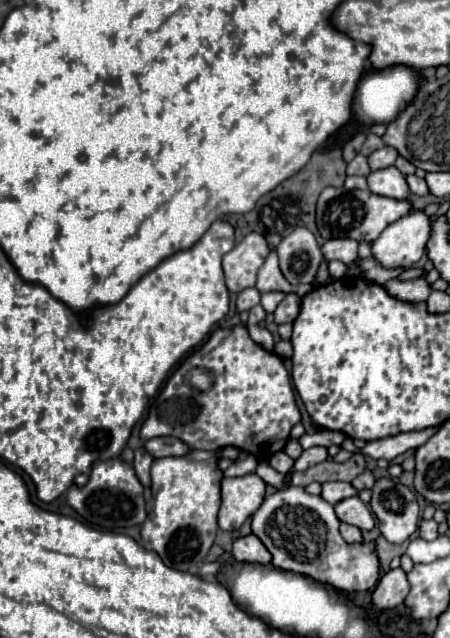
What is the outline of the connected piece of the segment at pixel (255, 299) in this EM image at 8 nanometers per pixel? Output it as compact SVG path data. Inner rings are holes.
M245 288L243 292L239 292L237 296L237 310L251 310L253 306L259 304L259 298L261 298L261 292L257 288Z

